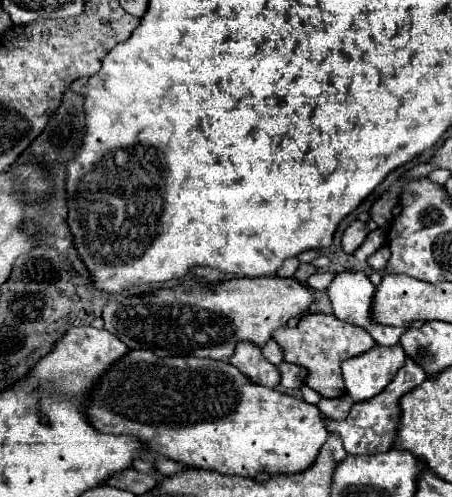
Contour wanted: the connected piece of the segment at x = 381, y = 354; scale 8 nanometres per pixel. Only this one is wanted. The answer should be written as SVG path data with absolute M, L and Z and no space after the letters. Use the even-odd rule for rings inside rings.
M377 344L369 352L343 362L345 390L355 402L369 400L383 392L403 364L405 352L399 344L391 348Z

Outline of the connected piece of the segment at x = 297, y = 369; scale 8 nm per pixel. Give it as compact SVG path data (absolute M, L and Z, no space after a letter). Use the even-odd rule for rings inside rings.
M281 362L279 370L281 370L281 386L285 386L285 388L301 388L305 384L307 372L301 366Z

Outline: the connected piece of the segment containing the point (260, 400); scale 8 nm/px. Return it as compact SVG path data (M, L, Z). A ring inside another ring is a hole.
M131 350L127 356L123 356L115 366L109 368L109 372L105 374L105 378L99 382L99 386L91 392L91 402L89 402L89 420L91 424L99 430L99 432L107 432L107 434L131 434L137 436L139 440L143 440L145 444L149 444L157 454L173 458L189 468L205 468L205 470L217 470L223 474L237 474L237 476L245 476L245 478L255 478L261 472L267 472L271 476L277 474L297 474L303 472L307 466L313 464L313 460L317 458L321 446L325 444L329 432L323 420L323 414L317 406L307 404L303 398L293 398L289 394L283 394L275 388L265 388L259 384L253 384L243 372L239 372L237 368L233 368L233 364L229 362L217 362L217 360L207 360L207 358L193 358L193 356L167 356L161 358L161 366L159 366L159 356L155 356L149 350Z

